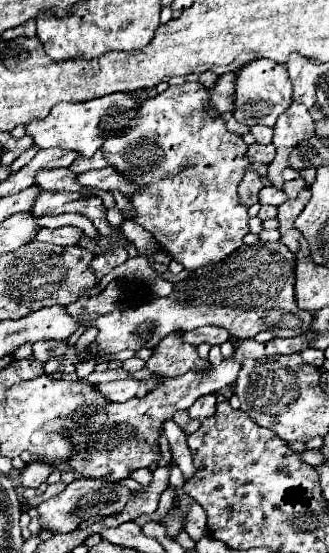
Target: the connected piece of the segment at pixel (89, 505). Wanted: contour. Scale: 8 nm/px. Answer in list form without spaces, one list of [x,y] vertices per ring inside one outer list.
[[[75,479],[65,487],[65,491],[37,507],[39,517],[41,517],[41,527],[55,531],[55,533],[69,533],[73,531],[81,521],[87,519],[99,519],[105,515],[119,513],[131,491],[121,483],[121,481],[93,481],[93,479]]]

